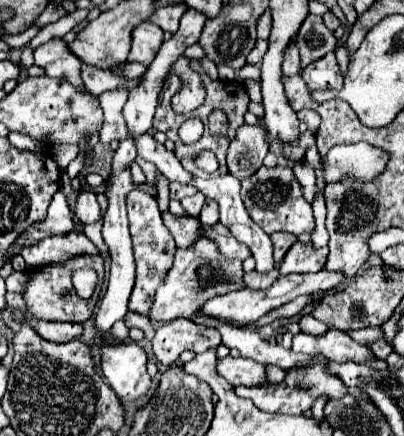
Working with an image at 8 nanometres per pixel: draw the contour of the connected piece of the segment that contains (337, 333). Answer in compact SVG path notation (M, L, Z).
M330 329L324 337L298 333L292 339L292 351L306 353L306 355L324 353L330 361L336 361L336 363L356 361L356 363L365 363L378 371L387 369L385 361L373 358L374 353L370 351L368 345L356 343L346 331L340 331L340 329Z

